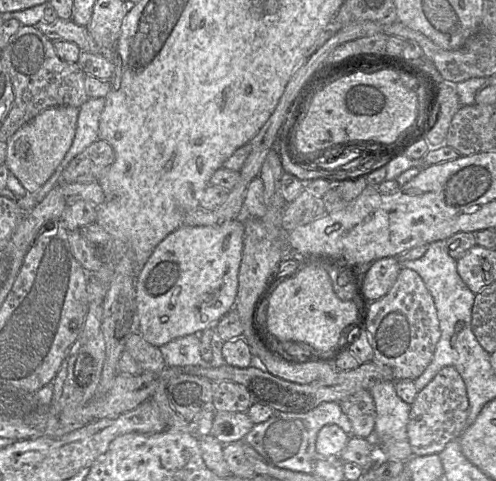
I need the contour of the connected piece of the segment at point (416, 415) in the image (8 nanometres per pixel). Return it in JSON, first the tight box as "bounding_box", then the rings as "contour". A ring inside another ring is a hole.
{"bounding_box":[407,366,468,456],"contour":[[[453,366],[443,367],[420,390],[410,405],[407,435],[413,456],[438,454],[447,443],[459,437],[465,429],[468,416],[468,398],[465,383]]]}

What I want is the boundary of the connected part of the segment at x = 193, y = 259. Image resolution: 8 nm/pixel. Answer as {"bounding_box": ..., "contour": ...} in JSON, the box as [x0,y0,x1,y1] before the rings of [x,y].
{"bounding_box":[136,218,244,348],"contour":[[[242,218],[224,222],[216,226],[187,226],[181,225],[174,232],[169,234],[158,246],[154,249],[152,255],[141,270],[136,281],[136,305],[138,314],[138,332],[143,338],[158,348],[168,342],[186,336],[202,332],[209,326],[216,326],[218,321],[235,306],[235,300],[238,293],[239,284],[239,269],[242,260],[242,251],[244,246],[244,222]]]}

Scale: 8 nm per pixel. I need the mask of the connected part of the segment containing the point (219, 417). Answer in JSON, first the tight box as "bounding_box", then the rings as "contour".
{"bounding_box":[211,412,254,444],"contour":[[[217,412],[211,429],[211,435],[222,444],[242,441],[253,428],[254,423],[247,413]]]}

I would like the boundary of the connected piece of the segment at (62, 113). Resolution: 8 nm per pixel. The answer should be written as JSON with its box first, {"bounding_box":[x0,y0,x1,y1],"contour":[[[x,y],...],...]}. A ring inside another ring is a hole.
{"bounding_box":[4,105,79,194],"contour":[[[67,105],[48,108],[20,127],[6,141],[4,165],[30,194],[37,192],[49,180],[70,149],[78,112],[79,108]]]}

